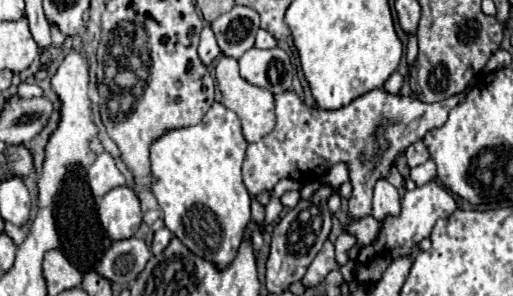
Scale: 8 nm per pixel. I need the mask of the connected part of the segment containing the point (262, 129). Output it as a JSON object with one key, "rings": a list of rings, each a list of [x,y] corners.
{"rings":[[[220,54],[218,62],[216,62],[216,80],[218,80],[218,88],[222,92],[222,104],[226,108],[230,108],[232,112],[236,112],[236,116],[242,122],[242,132],[244,138],[248,142],[258,142],[260,138],[264,138],[268,132],[272,132],[274,128],[274,96],[264,90],[258,88],[254,84],[248,84],[248,80],[244,80],[238,72],[238,60]]]}

